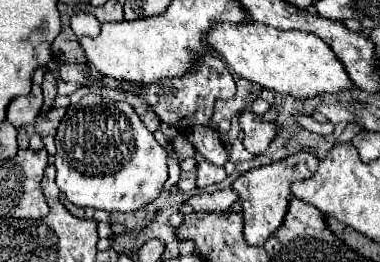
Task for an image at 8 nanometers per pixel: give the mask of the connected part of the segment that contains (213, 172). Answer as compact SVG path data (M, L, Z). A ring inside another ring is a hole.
M203 161L203 163L197 165L197 181L195 183L197 183L199 189L203 189L211 183L221 183L223 179L225 179L225 169L223 167L217 167L209 161Z

